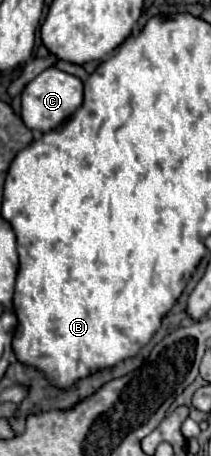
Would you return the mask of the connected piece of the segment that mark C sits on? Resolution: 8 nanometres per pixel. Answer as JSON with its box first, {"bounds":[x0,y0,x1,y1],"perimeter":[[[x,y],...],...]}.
{"bounds":[22,68,82,132],"perimeter":[[[48,68],[26,84],[22,92],[22,120],[28,128],[50,132],[82,106],[82,80],[58,68]]]}

